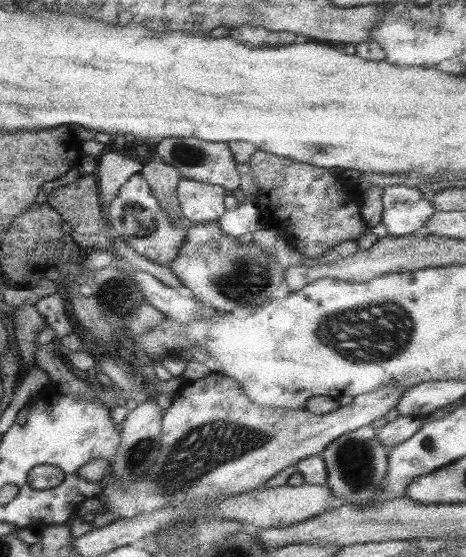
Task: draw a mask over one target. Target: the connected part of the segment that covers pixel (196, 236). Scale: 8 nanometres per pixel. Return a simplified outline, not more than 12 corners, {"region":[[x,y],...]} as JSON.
{"region":[[217,220],[170,266],[198,302],[246,317],[290,294],[286,269]]}

